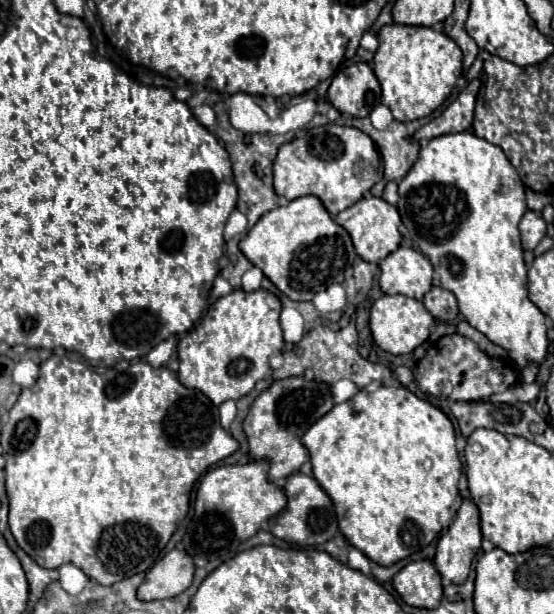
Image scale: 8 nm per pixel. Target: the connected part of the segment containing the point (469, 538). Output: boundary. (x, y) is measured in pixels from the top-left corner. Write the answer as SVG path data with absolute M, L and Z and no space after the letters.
M463 499L449 529L441 535L435 553L435 567L445 581L463 583L469 575L471 561L481 549L481 519L473 499Z

